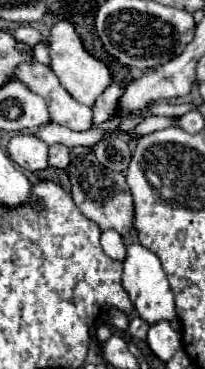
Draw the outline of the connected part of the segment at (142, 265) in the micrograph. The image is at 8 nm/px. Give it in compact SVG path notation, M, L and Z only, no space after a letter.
M142 244L128 246L128 256L124 260L124 278L122 284L126 292L130 294L130 300L134 302L138 314L142 320L146 320L150 326L156 324L156 320L172 320L176 316L174 306L174 292L168 284L168 278L160 266L160 260L154 252L144 248Z

